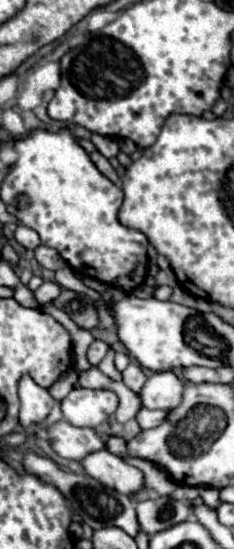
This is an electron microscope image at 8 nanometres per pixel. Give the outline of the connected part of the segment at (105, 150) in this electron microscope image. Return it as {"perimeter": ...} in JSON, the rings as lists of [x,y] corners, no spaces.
{"perimeter":[[[92,133],[91,141],[96,149],[108,159],[116,157],[120,152],[119,143],[115,138]]]}

